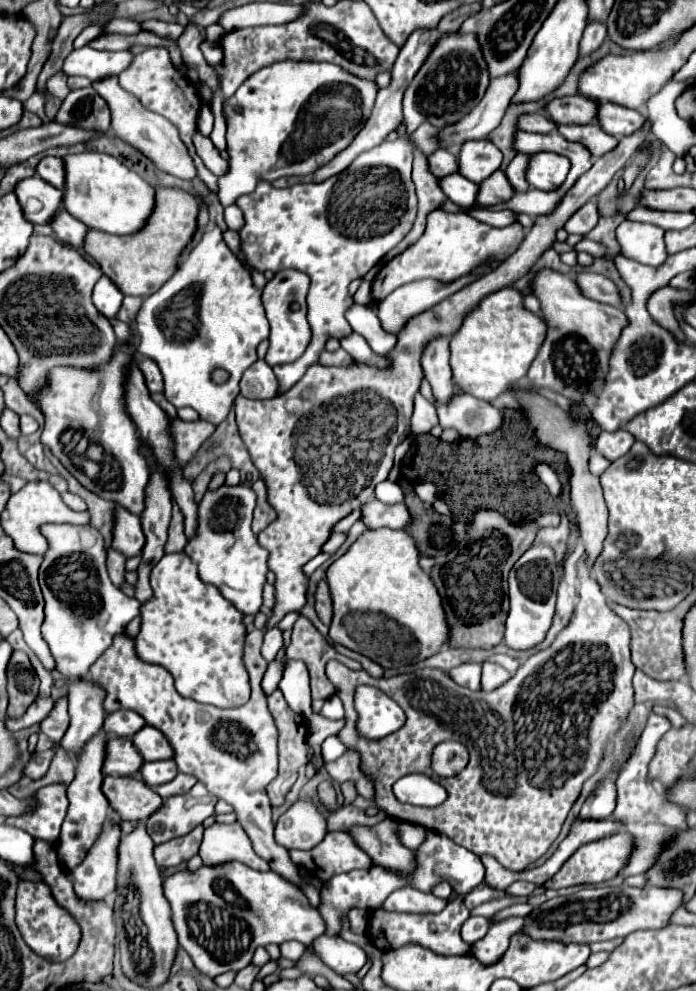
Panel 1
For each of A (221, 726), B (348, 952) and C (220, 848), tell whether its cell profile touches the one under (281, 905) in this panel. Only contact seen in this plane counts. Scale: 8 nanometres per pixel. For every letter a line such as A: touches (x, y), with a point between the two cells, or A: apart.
A: touches (283, 877)
B: touches (315, 939)
C: touches (240, 863)

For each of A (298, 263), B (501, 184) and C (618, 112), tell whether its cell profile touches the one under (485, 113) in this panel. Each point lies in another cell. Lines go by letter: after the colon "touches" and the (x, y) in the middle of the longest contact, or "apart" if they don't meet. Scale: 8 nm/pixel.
A: touches (439, 137)
B: apart
C: apart

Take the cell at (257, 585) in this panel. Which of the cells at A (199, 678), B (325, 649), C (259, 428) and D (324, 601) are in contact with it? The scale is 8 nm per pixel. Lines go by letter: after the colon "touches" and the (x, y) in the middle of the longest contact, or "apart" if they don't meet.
A: touches (212, 584)
B: apart
C: touches (264, 549)
D: apart

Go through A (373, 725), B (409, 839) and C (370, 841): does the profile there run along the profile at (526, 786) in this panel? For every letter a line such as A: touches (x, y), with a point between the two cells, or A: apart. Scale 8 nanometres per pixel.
A: touches (390, 699)
B: touches (415, 824)
C: touches (395, 818)

